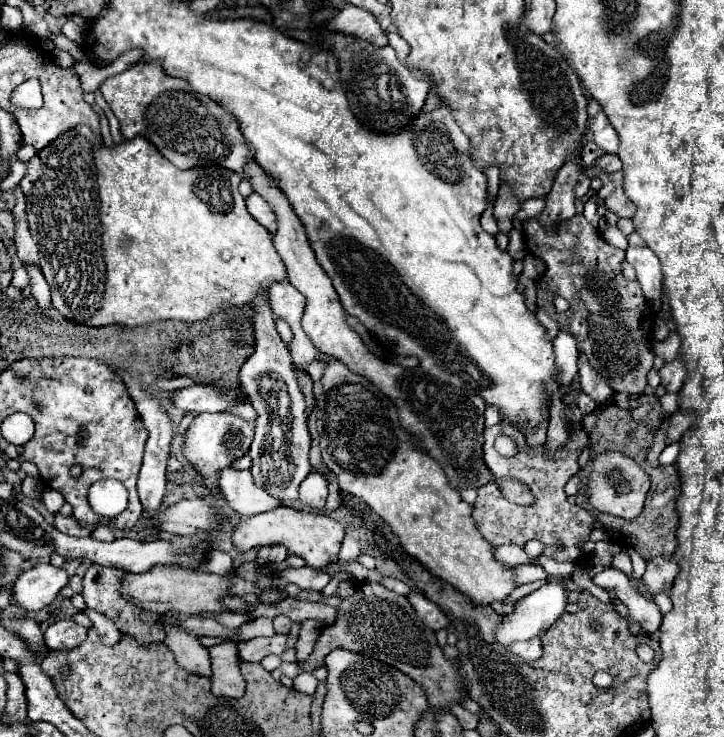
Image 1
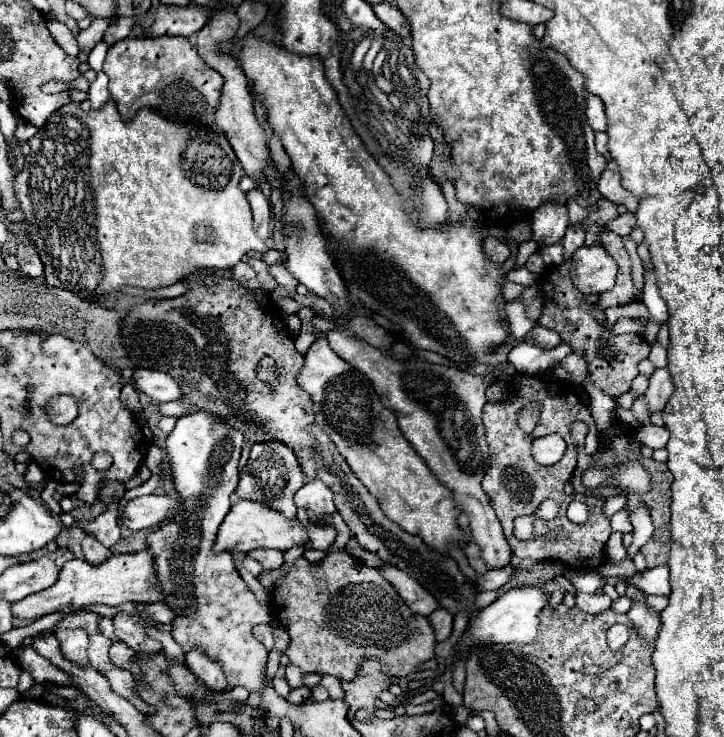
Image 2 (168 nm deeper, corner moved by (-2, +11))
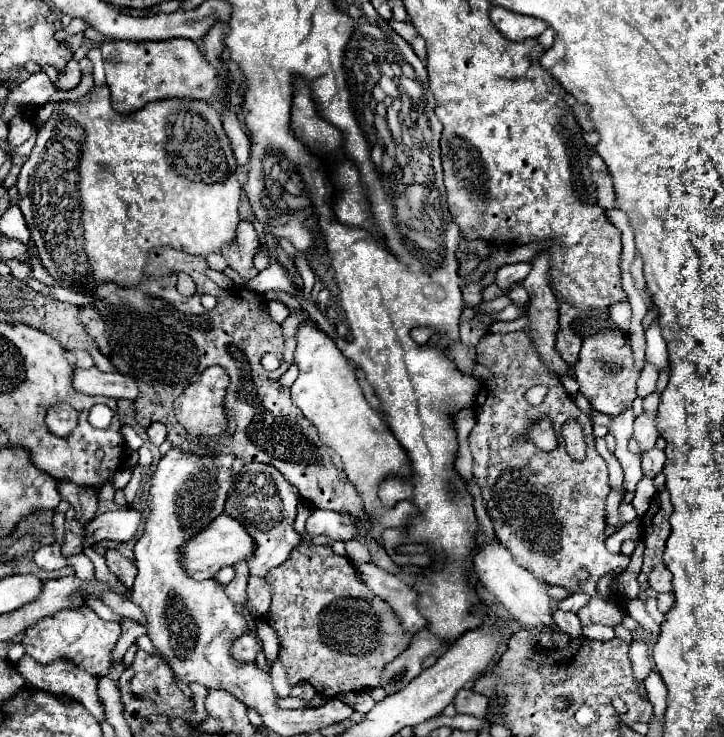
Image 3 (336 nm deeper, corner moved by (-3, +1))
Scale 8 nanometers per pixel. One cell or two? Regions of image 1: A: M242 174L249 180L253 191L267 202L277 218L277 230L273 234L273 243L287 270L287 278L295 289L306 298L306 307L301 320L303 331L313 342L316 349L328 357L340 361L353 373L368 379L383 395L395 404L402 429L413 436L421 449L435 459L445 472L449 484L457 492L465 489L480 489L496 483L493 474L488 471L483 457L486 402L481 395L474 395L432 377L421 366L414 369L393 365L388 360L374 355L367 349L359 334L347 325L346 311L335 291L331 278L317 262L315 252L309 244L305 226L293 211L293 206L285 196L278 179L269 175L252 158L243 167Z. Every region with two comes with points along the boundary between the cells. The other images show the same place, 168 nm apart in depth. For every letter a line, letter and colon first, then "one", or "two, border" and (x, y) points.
A: one

